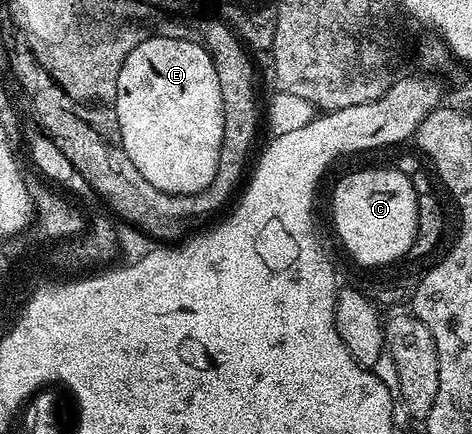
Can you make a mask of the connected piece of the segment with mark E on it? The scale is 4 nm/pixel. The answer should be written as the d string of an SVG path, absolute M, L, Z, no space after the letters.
M145 35L118 70L114 113L128 159L150 186L169 196L208 191L220 161L223 104L212 53L203 43Z

